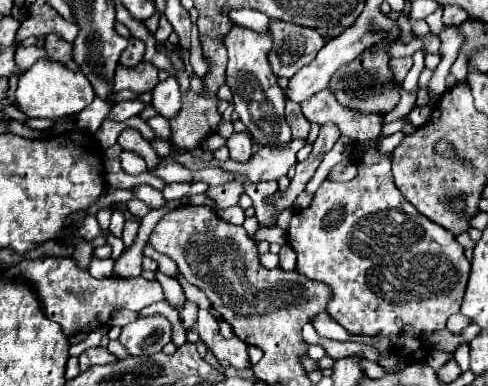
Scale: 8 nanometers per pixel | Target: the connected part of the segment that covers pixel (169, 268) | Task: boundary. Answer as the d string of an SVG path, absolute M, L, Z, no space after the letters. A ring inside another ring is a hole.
M146 247L146 249L144 249L144 255L146 255L146 257L152 257L154 261L158 261L158 271L160 271L160 273L170 275L170 277L176 277L176 275L178 275L178 271L176 271L176 263L174 263L170 257L160 255L160 253L154 251L152 247Z

